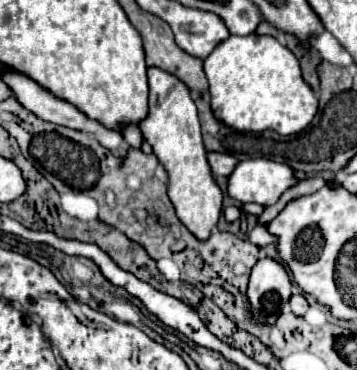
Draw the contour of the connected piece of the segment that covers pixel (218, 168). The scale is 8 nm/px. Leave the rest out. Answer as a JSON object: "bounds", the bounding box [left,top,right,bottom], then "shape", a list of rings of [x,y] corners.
{"bounds":[207,152,237,176],"shape":[[[207,152],[207,160],[215,176],[229,176],[237,164],[237,158],[225,152]]]}

